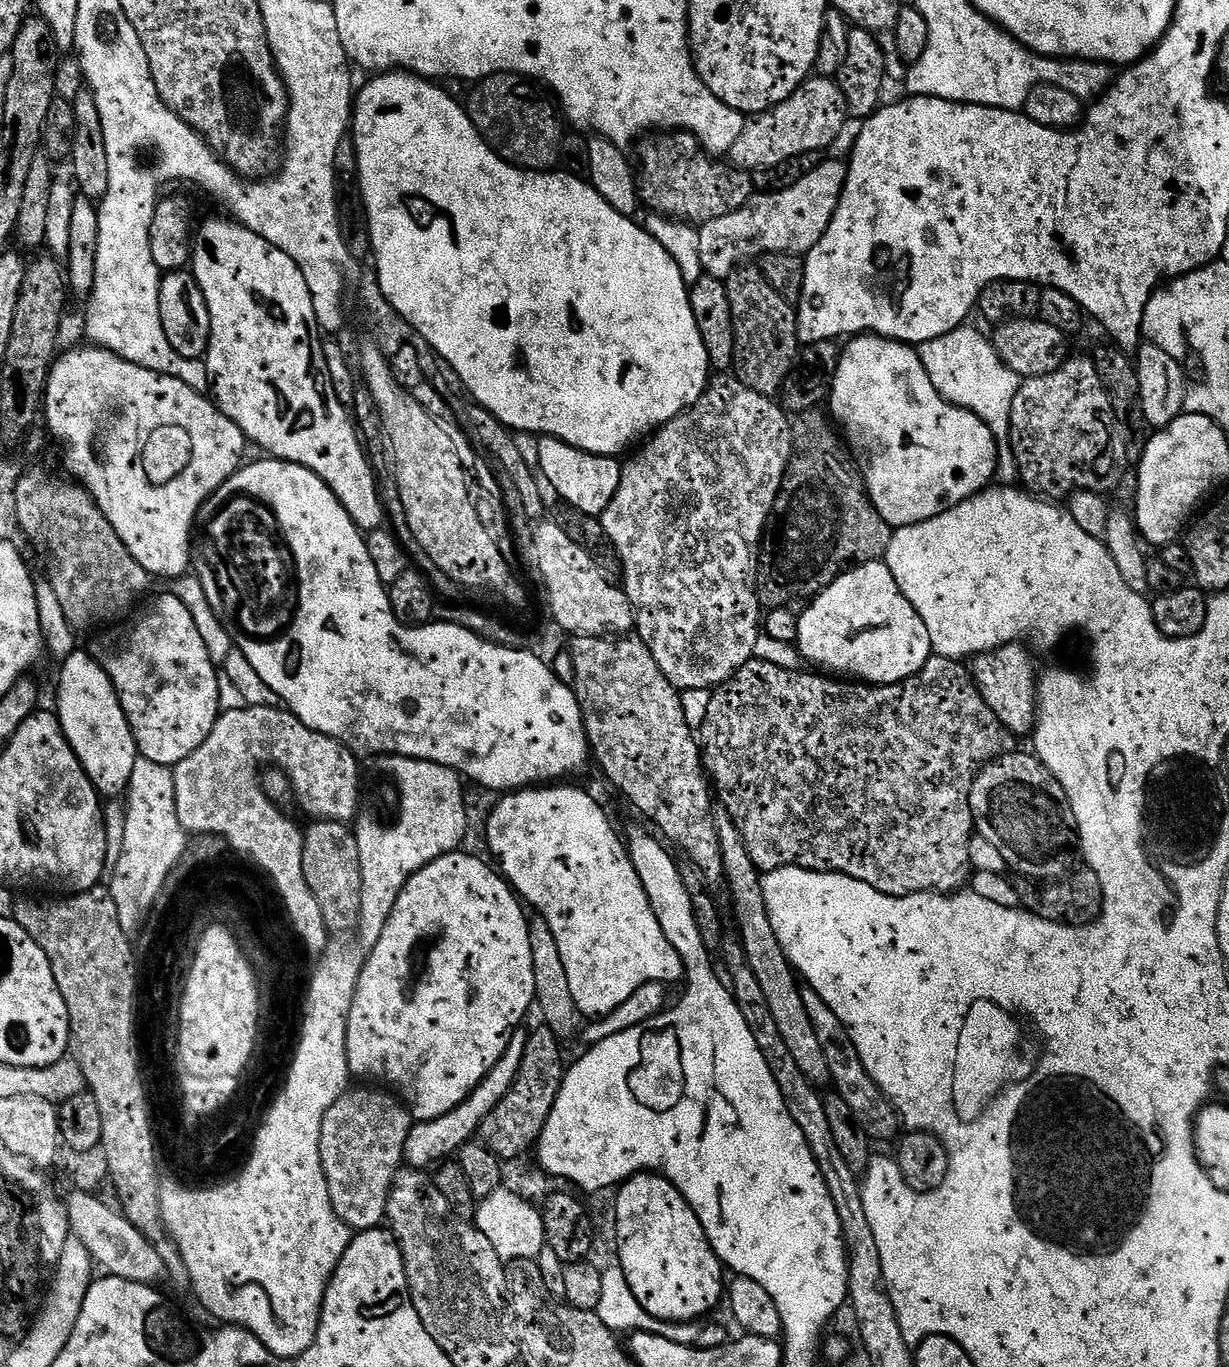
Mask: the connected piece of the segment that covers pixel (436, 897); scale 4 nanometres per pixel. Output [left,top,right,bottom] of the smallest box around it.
[345,850,536,1123]

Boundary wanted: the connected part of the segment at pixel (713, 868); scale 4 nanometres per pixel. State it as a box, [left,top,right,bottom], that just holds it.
[570,636,725,887]

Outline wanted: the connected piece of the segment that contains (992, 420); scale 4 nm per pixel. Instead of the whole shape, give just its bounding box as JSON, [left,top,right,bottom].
[919,327,1022,434]

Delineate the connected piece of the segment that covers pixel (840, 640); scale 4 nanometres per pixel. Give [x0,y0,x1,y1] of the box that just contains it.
[795,560,933,686]

